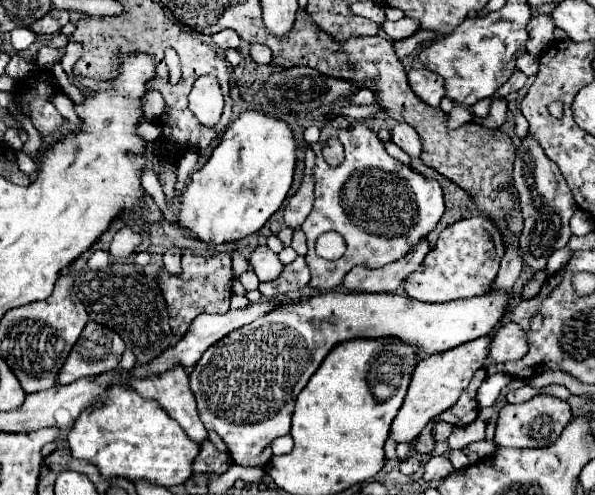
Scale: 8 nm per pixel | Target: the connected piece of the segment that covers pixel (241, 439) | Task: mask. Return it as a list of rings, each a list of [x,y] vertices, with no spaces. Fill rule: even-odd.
[[[490,289],[484,295],[470,297],[470,299],[456,299],[446,303],[422,303],[404,295],[390,295],[390,293],[324,293],[312,297],[308,301],[286,303],[266,313],[258,321],[236,329],[236,333],[226,335],[218,345],[212,345],[194,371],[190,373],[190,389],[198,401],[198,413],[208,431],[220,435],[226,443],[228,453],[236,465],[242,467],[264,467],[270,457],[272,449],[270,443],[276,437],[290,433],[292,409],[298,393],[306,387],[308,379],[316,373],[324,357],[330,353],[332,347],[350,341],[350,339],[384,339],[396,337],[402,343],[416,347],[416,357],[424,359],[436,353],[444,353],[446,349],[458,347],[472,339],[488,335],[504,317],[508,309],[512,289]]]

